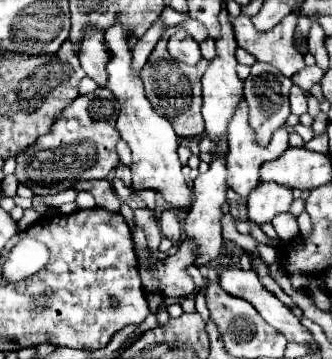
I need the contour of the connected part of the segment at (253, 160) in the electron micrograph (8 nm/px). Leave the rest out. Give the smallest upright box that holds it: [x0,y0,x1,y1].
[227,100,287,198]

